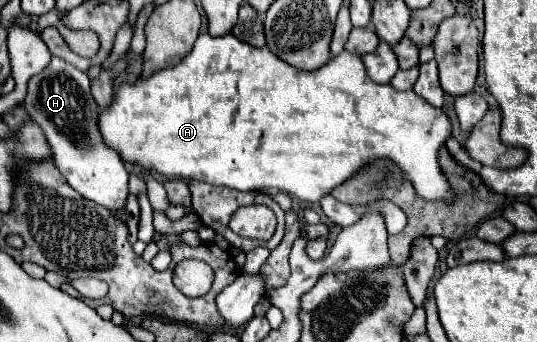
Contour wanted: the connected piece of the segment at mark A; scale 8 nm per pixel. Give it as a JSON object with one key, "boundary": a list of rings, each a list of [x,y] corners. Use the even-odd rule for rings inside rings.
{"boundary":[[[200,34],[198,40],[195,41],[194,48],[172,68],[164,68],[158,70],[154,74],[150,74],[148,78],[138,78],[134,84],[120,84],[114,92],[114,98],[110,102],[108,108],[98,112],[98,128],[100,134],[104,138],[104,144],[112,150],[116,150],[120,154],[120,158],[128,164],[134,164],[138,168],[144,168],[148,172],[156,172],[160,174],[164,180],[202,180],[206,184],[212,186],[226,186],[226,188],[234,188],[240,192],[250,192],[250,190],[282,190],[288,192],[290,196],[296,196],[298,200],[304,202],[318,202],[326,192],[330,192],[332,188],[336,188],[338,184],[342,184],[344,180],[348,180],[350,176],[354,176],[354,172],[358,172],[360,166],[368,164],[374,158],[390,158],[394,160],[402,170],[404,176],[414,184],[416,192],[426,198],[426,200],[446,200],[452,202],[452,192],[448,186],[446,176],[442,176],[442,170],[438,168],[438,148],[448,140],[448,136],[452,134],[452,124],[450,118],[426,104],[426,100],[422,100],[420,96],[416,96],[412,90],[410,92],[398,92],[394,88],[390,88],[390,84],[376,84],[366,76],[362,58],[352,56],[350,52],[342,52],[336,58],[332,58],[328,64],[324,64],[322,68],[314,70],[314,72],[302,72],[296,70],[294,66],[286,64],[284,60],[280,60],[274,52],[270,52],[270,48],[254,48],[246,42],[240,42],[238,38],[234,38],[232,34],[226,36],[218,36],[218,44],[214,48],[206,46],[202,50],[202,38],[212,38],[210,34]],[[202,60],[206,60],[208,64],[208,74],[202,74]]]}

